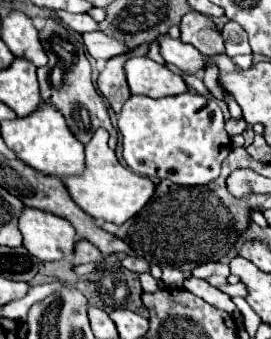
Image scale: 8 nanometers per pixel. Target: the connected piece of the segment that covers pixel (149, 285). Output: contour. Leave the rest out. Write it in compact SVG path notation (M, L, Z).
M144 272L144 274L140 274L140 284L142 284L142 288L144 288L144 292L156 292L156 290L160 290L160 288L164 288L164 284L162 284L162 280L156 280L156 278L152 278L148 272Z

